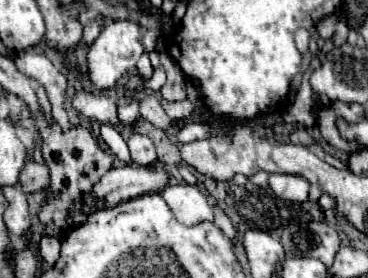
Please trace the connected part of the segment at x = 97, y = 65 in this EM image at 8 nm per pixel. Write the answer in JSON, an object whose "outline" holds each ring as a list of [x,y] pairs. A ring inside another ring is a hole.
{"outline":[[[112,22],[104,28],[104,32],[100,32],[100,36],[92,42],[92,46],[88,48],[86,54],[86,66],[88,66],[88,78],[92,82],[94,88],[98,90],[108,90],[112,86],[116,86],[116,82],[130,70],[136,66],[138,58],[144,52],[144,46],[140,44],[140,26],[134,22]]]}

